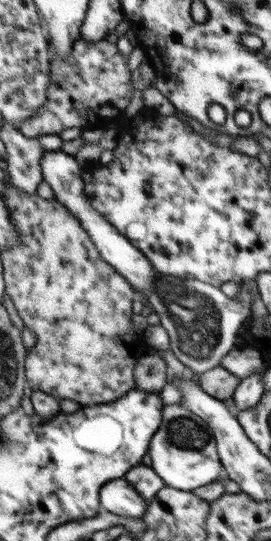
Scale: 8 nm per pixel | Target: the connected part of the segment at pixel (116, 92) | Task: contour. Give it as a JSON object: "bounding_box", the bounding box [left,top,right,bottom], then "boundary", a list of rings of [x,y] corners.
{"bounding_box":[20,35,134,137],"boundary":[[[81,35],[67,58],[61,58],[49,39],[50,83],[46,103],[20,125],[26,137],[59,135],[65,129],[81,129],[112,126],[123,120],[123,113],[134,93],[128,68],[128,57],[118,51],[115,43],[106,38],[97,42],[86,41]]]}

